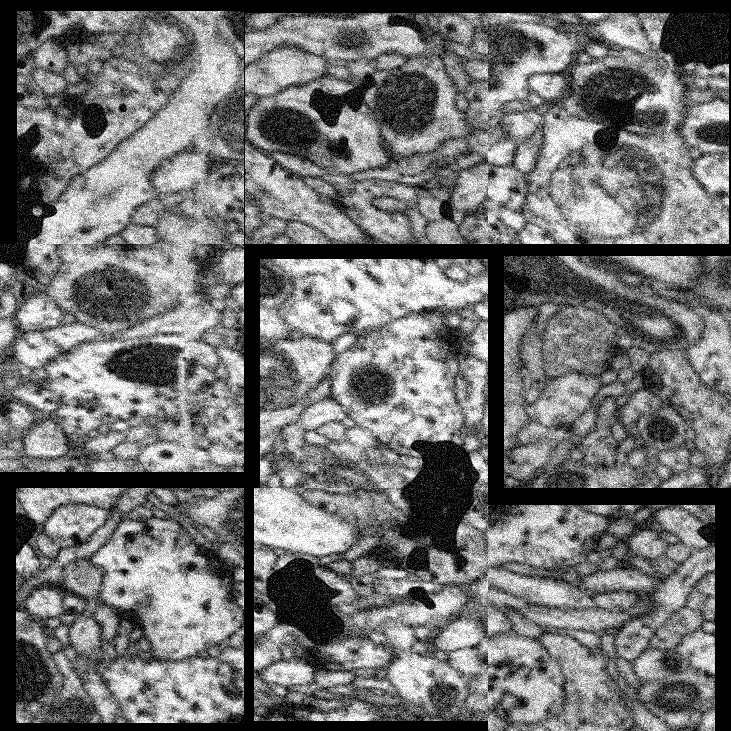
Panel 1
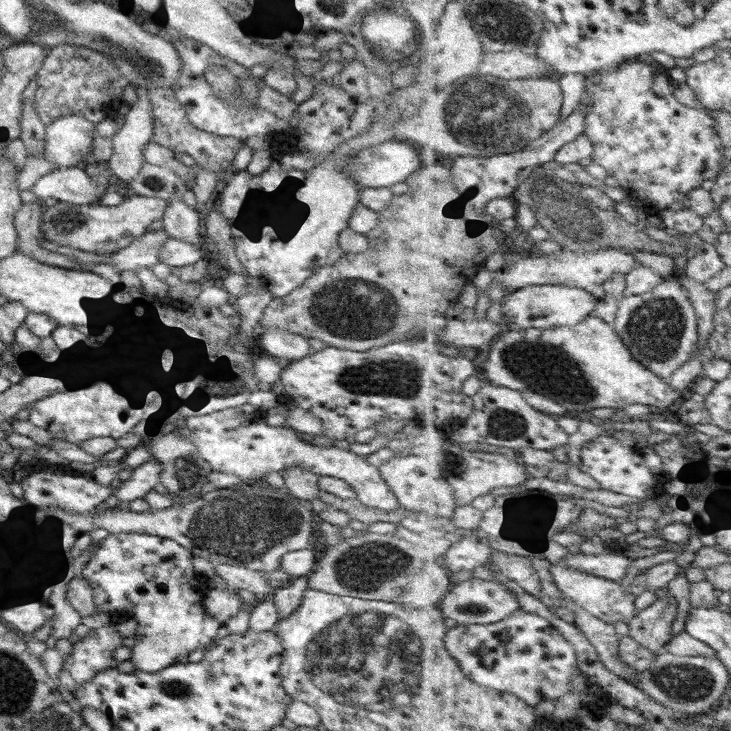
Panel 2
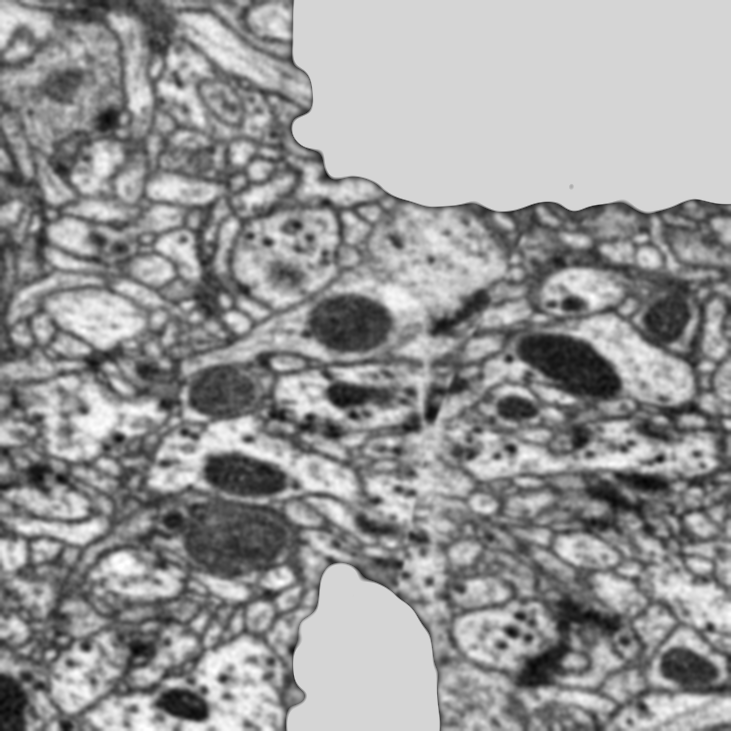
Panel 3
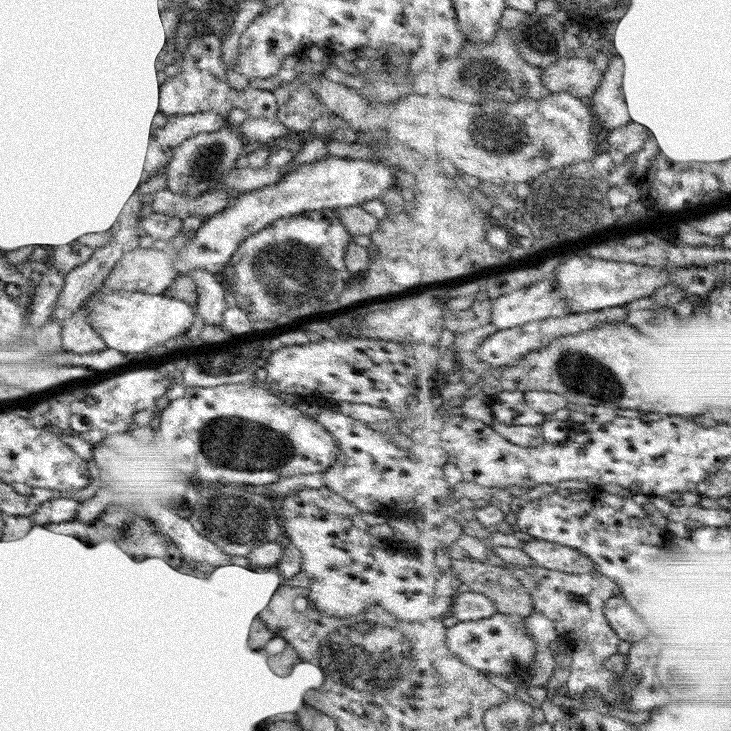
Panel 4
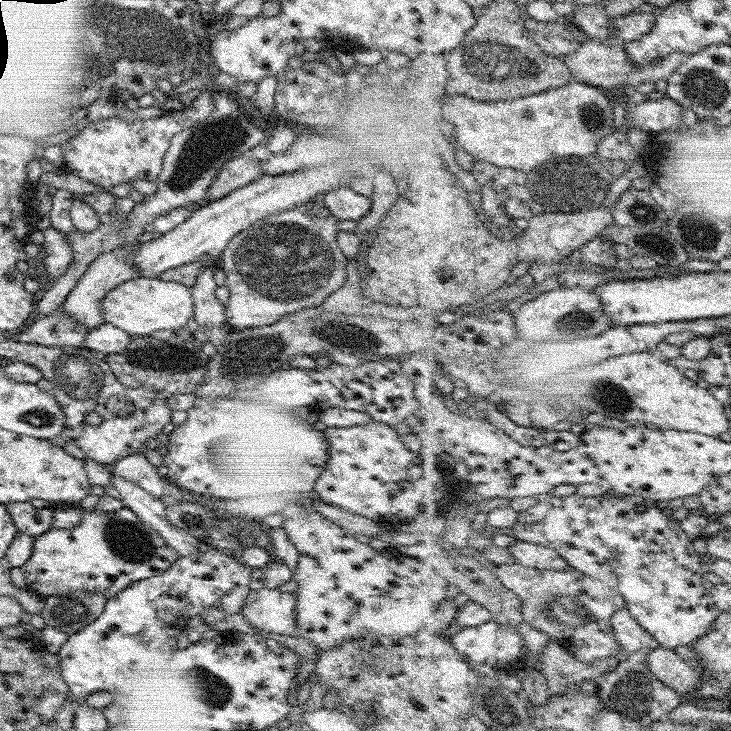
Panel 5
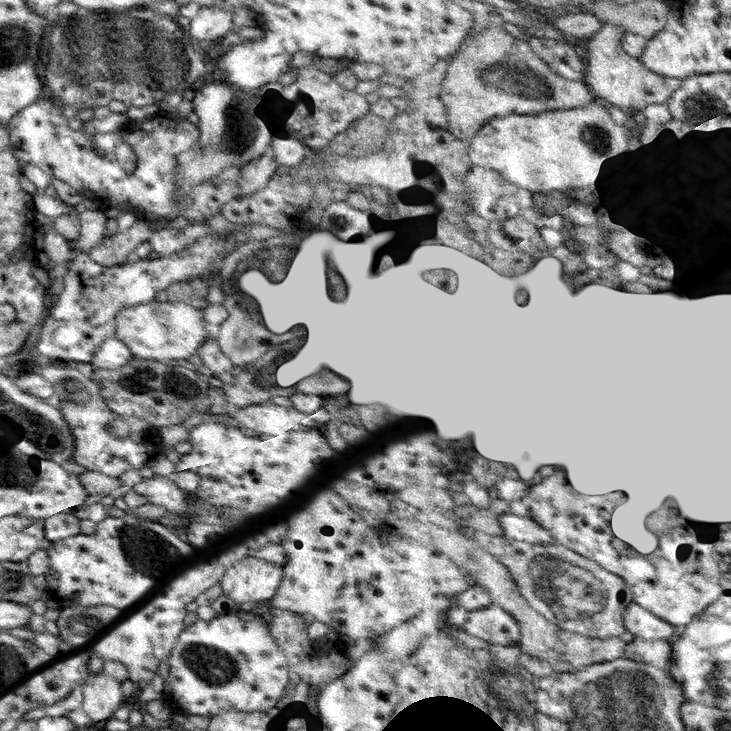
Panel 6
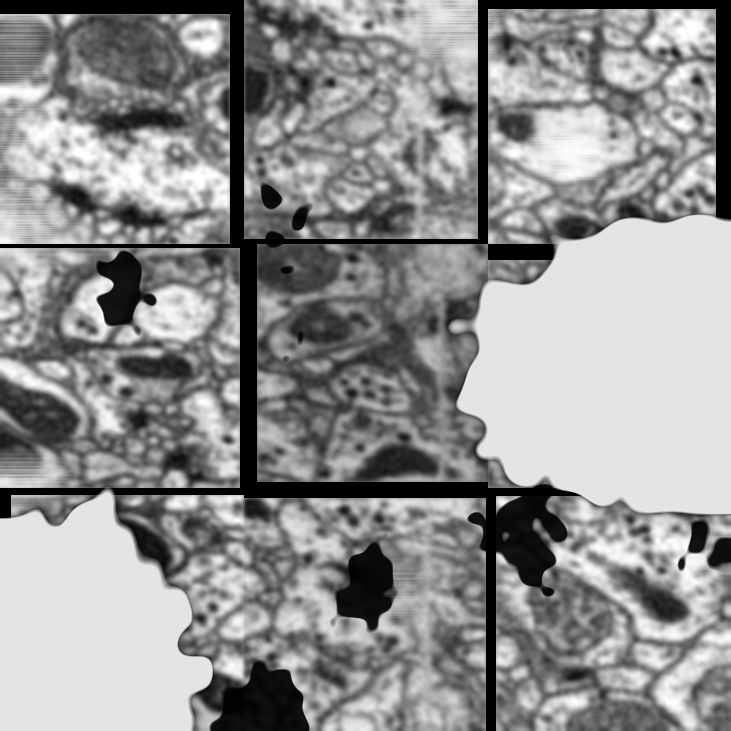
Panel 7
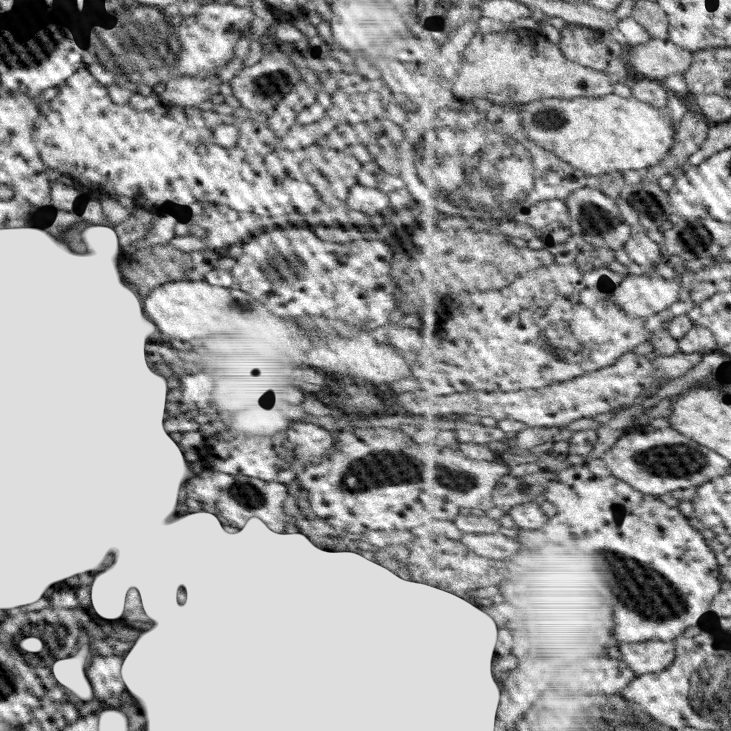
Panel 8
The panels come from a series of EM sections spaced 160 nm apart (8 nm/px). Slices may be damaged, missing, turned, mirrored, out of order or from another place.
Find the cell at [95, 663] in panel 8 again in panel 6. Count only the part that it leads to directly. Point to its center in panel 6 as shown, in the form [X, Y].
[101, 695]

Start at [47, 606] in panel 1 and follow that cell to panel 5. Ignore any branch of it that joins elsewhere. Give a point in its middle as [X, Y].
[0, 613]

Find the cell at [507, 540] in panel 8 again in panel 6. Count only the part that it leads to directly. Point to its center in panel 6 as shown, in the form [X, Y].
[515, 526]

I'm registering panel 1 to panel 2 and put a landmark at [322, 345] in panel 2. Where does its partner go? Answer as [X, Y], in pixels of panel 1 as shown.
[78, 329]

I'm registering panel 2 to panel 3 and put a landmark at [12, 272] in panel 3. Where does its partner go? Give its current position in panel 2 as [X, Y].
[17, 257]

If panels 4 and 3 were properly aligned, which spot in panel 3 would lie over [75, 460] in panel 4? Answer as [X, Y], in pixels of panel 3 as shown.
[75, 491]

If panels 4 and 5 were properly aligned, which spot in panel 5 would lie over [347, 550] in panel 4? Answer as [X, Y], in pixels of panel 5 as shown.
[349, 556]

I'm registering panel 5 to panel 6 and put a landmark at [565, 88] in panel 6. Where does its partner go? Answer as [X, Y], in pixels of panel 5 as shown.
[571, 71]

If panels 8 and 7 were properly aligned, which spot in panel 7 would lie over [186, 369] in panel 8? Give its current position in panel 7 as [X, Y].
[181, 372]

